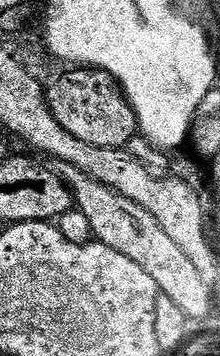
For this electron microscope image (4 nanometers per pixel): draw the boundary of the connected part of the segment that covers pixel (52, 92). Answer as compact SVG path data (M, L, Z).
M90 67L67 69L60 79L55 79L45 87L47 104L57 117L57 125L65 133L85 141L85 145L97 145L101 149L123 149L139 135L139 122L133 105L119 88L119 82L107 71L97 71Z

